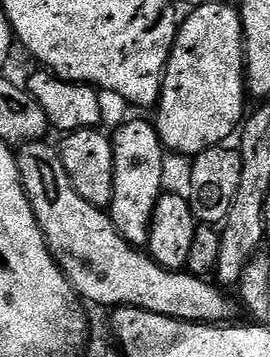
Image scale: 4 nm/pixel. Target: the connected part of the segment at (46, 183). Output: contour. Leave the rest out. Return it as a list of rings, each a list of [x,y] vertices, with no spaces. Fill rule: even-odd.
[[[44,140],[27,142],[19,147],[16,163],[20,169],[24,191],[30,200],[30,208],[44,233],[48,251],[59,264],[60,271],[68,277],[68,283],[76,289],[77,295],[85,303],[93,302],[96,306],[108,306],[107,308],[133,306],[146,312],[180,318],[184,322],[228,324],[233,321],[232,313],[235,312],[237,303],[232,303],[219,285],[211,286],[211,281],[197,278],[194,274],[162,268],[143,249],[131,246],[120,235],[118,228],[114,228],[111,217],[101,207],[86,204],[86,200],[82,200],[82,196],[74,192],[74,184],[70,184],[70,176],[66,176],[66,168],[62,168],[59,149],[55,145],[47,146],[46,143]]]

